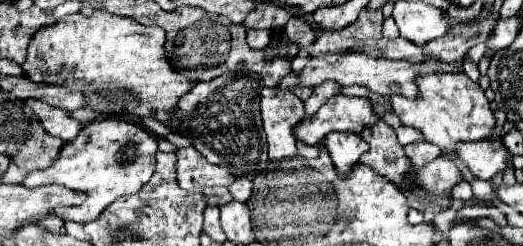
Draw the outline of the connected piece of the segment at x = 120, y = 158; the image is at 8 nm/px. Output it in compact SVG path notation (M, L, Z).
M113 118L95 120L85 124L85 128L77 134L77 138L63 146L55 164L51 164L45 170L29 172L23 184L29 188L43 184L59 184L69 190L85 192L87 200L81 206L61 208L63 220L85 224L95 220L117 198L139 192L141 186L147 184L155 172L155 154L157 154L157 138L147 130L131 122Z

